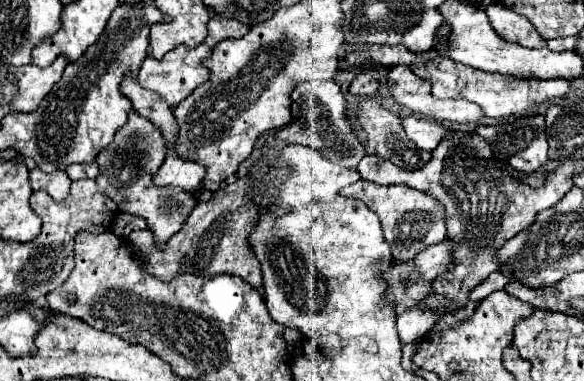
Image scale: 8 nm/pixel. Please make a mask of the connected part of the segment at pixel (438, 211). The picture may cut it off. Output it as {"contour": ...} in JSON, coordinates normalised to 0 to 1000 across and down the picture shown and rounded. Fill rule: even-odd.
{"contour":[[[611,472],[608,483],[591,493],[591,514],[608,514],[622,525],[649,567],[659,635],[673,651],[673,682],[683,682],[683,688],[707,682],[731,646],[741,646],[762,630],[762,583],[759,583],[762,546],[748,525],[731,514],[728,504],[707,499],[693,483],[649,488],[628,472]]]}

